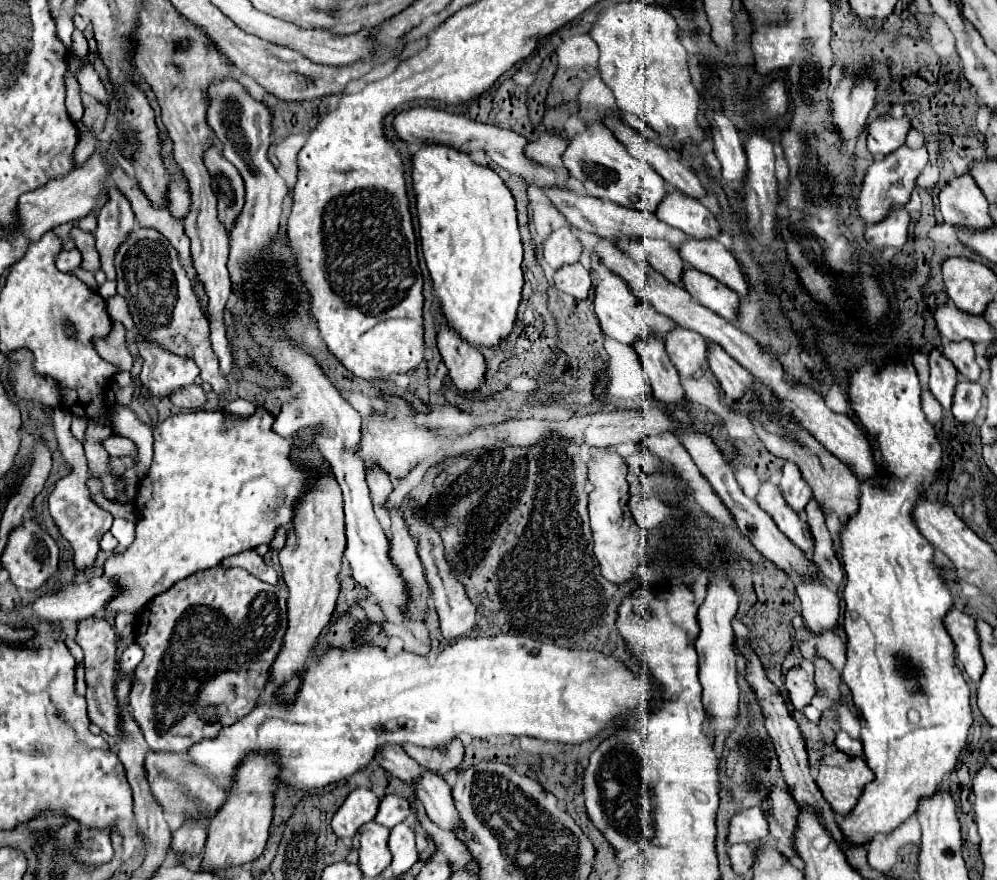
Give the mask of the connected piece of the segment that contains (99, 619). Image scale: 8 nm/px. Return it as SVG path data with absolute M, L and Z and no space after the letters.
M89 616L77 624L75 642L85 652L85 682L87 682L87 714L89 720L109 736L119 734L119 706L115 700L115 662L117 644L115 630L103 616Z

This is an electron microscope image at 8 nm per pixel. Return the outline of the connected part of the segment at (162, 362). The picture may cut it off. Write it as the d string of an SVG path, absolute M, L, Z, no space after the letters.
M139 340L137 346L143 358L141 384L155 398L169 398L171 392L193 384L199 376L199 368L193 360L171 356L171 352L163 352L157 344L147 344L143 340Z

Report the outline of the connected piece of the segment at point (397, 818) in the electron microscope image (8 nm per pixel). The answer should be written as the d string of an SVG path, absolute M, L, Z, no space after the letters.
M387 794L381 804L379 804L379 812L375 816L375 822L385 826L385 828L395 828L397 824L401 824L407 816L411 814L409 802L403 796L395 796L395 794Z

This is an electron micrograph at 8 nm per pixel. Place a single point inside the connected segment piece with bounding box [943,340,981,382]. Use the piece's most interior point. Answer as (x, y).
(961, 354)

